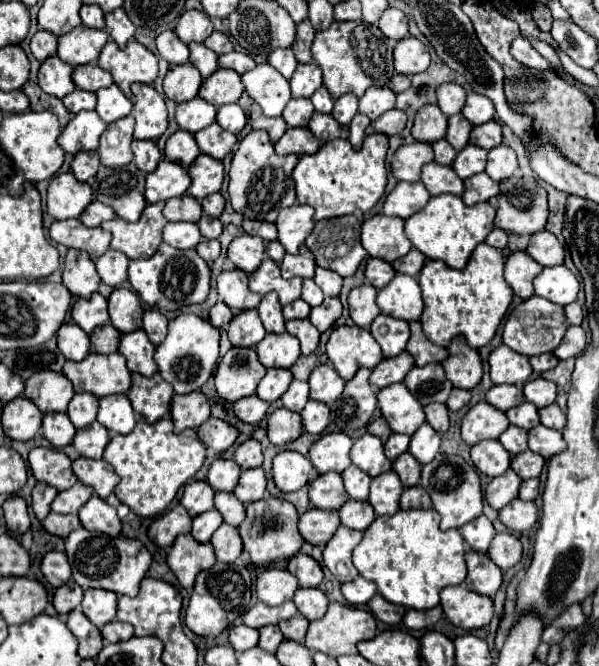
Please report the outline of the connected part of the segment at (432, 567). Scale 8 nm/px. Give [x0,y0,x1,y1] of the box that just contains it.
[354,510,466,610]

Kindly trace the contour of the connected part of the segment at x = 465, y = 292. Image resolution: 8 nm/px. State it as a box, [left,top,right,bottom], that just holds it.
[418,244,514,350]

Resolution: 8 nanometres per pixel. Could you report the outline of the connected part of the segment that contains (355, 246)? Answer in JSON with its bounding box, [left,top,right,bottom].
[306,216,368,278]

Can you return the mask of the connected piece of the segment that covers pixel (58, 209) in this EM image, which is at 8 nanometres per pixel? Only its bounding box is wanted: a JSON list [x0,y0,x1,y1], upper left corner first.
[46,172,92,220]

